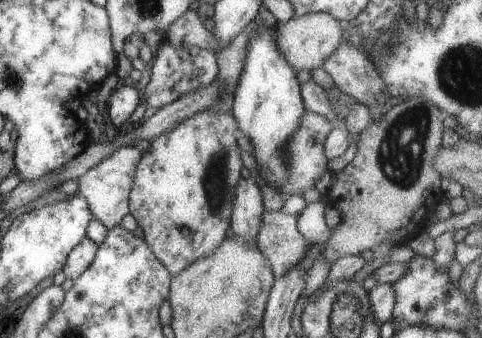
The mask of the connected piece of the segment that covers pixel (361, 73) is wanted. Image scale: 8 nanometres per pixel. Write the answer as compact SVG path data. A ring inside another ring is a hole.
M345 40L339 43L339 46L333 50L331 56L327 56L327 58L323 60L321 68L329 74L335 87L352 96L360 104L367 107L380 107L391 98L391 94L385 90L385 84L383 84L383 80L379 78L379 74L377 74L377 70L375 70L373 64L371 64L371 62L366 59L366 56L361 54L357 48L353 48L353 46L351 46L349 42L345 42Z

